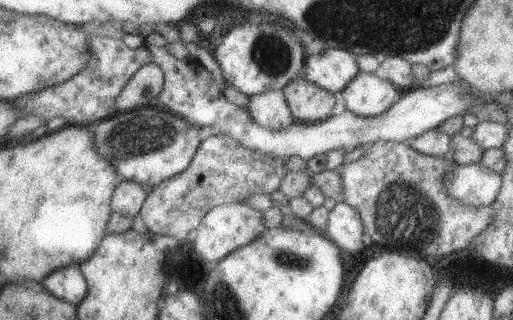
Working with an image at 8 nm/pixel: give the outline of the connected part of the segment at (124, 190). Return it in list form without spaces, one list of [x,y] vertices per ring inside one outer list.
[[[123,180],[112,200],[115,213],[135,217],[135,230],[139,233],[150,233],[142,219],[142,208],[149,196],[149,190],[143,183]]]

